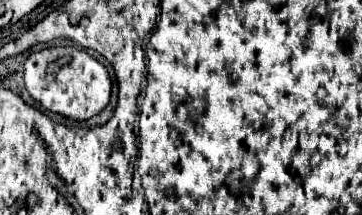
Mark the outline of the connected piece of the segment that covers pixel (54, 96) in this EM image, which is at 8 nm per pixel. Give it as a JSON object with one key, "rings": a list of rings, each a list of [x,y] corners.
{"rings":[[[52,47],[30,53],[24,63],[24,87],[42,107],[74,121],[86,121],[100,113],[108,105],[112,93],[106,67],[86,51],[74,47]]]}

